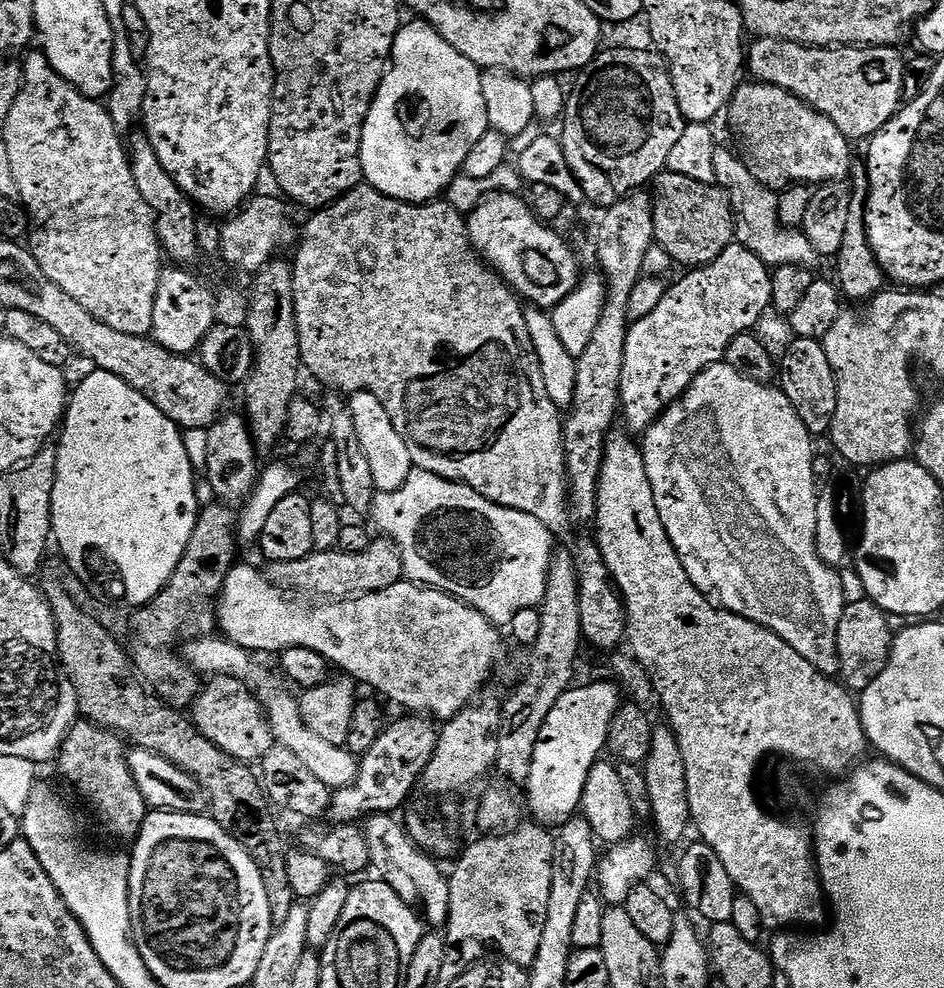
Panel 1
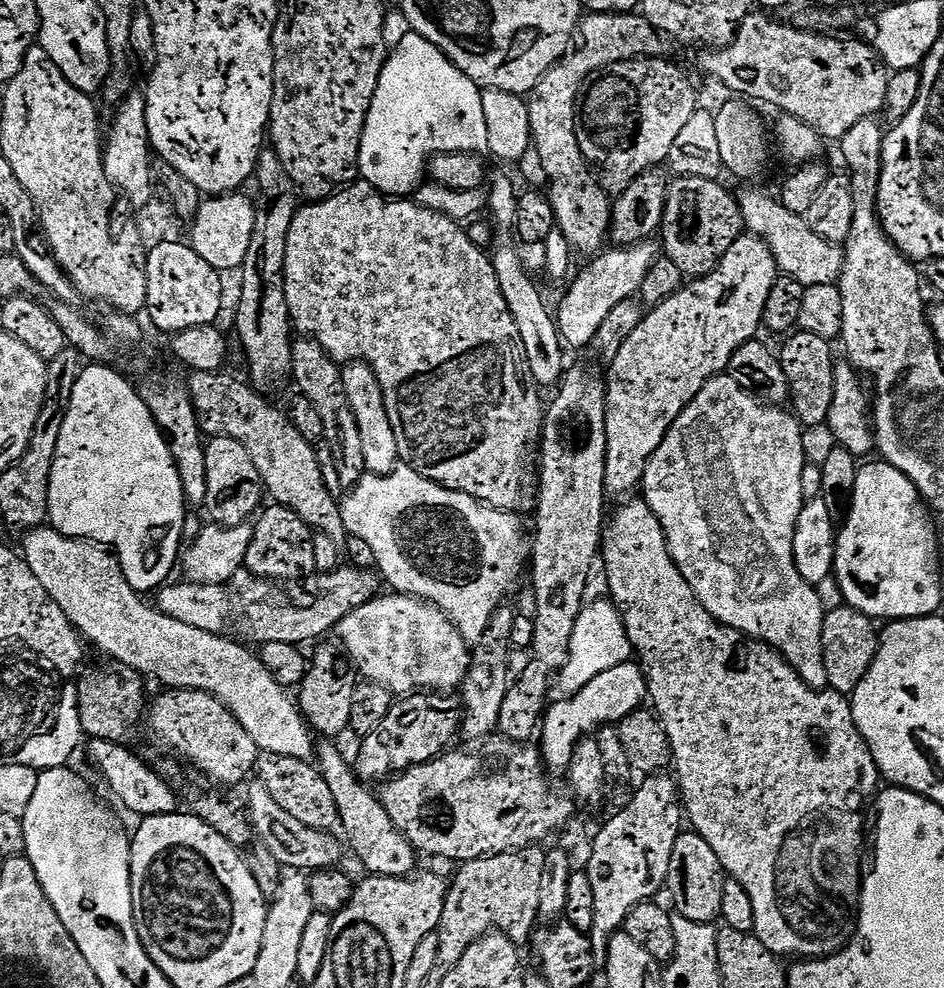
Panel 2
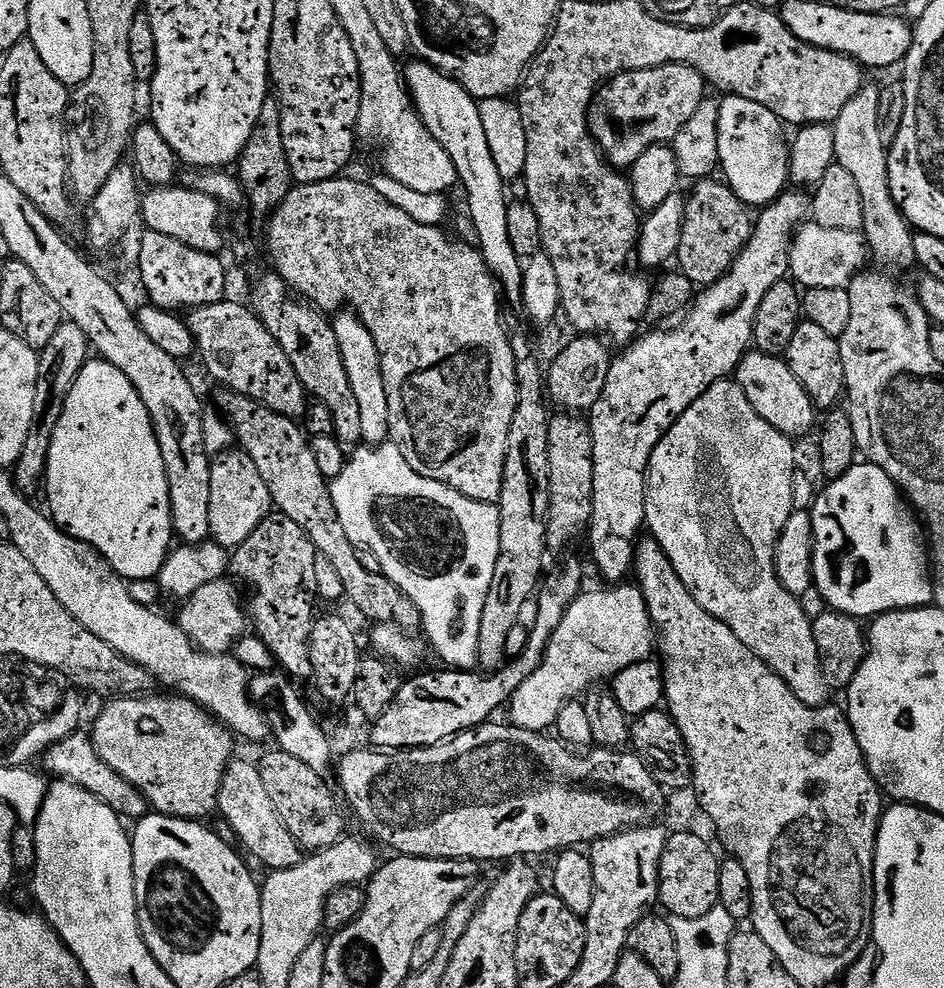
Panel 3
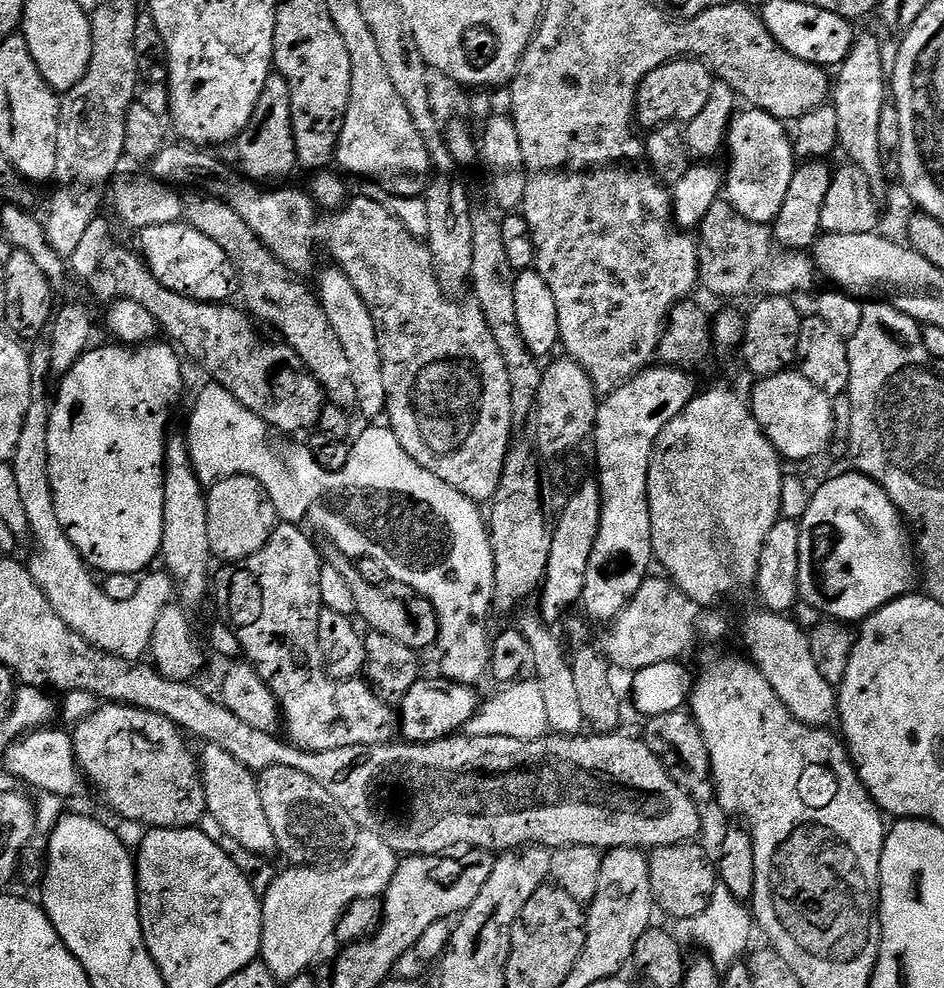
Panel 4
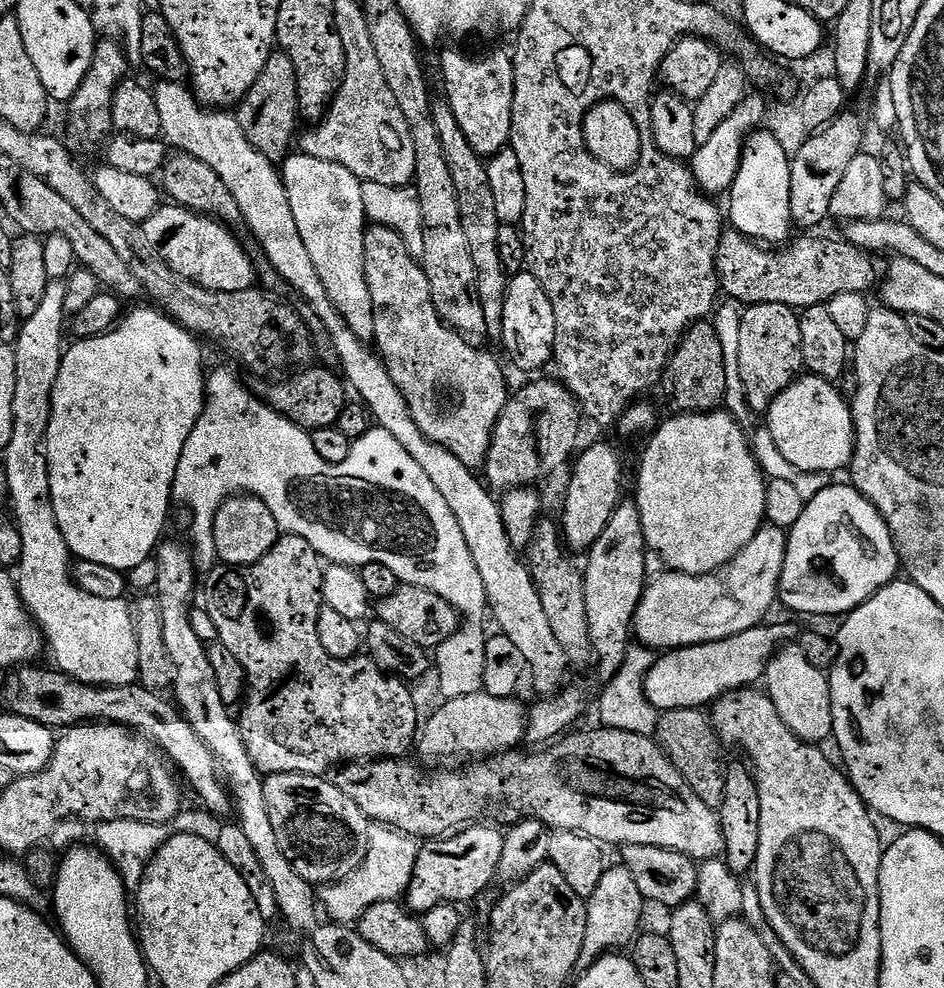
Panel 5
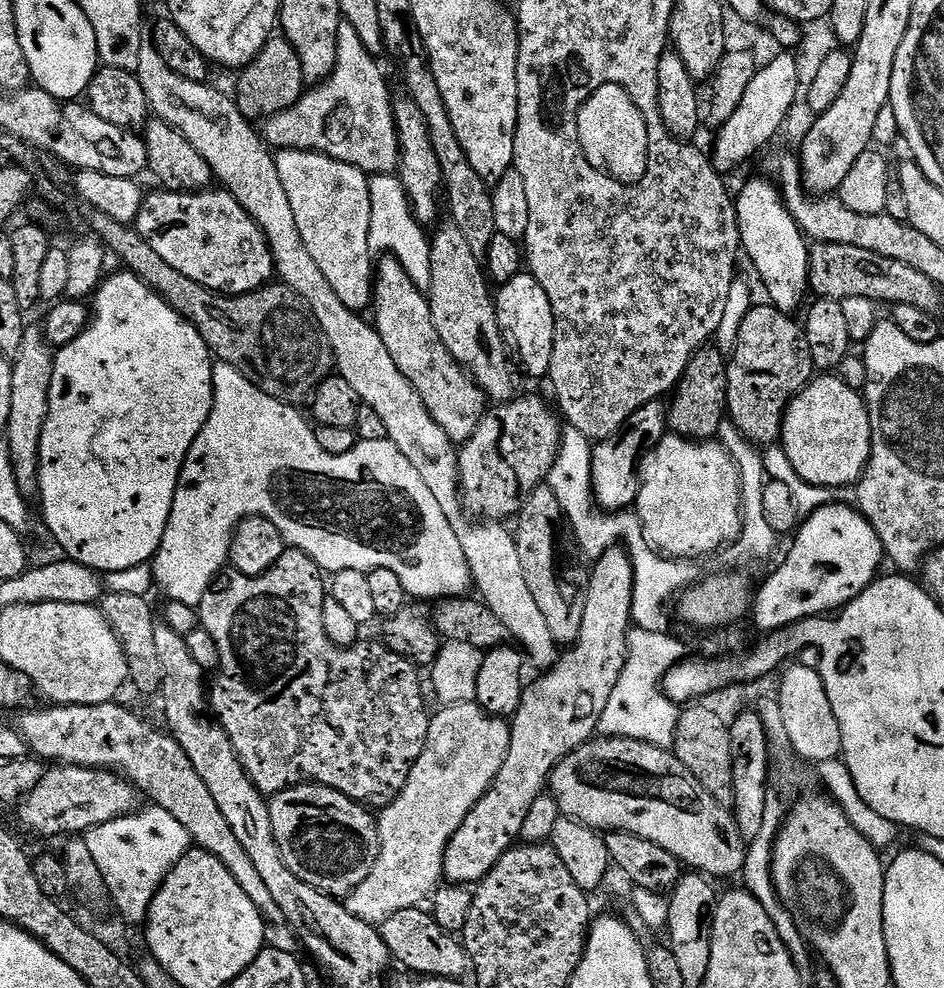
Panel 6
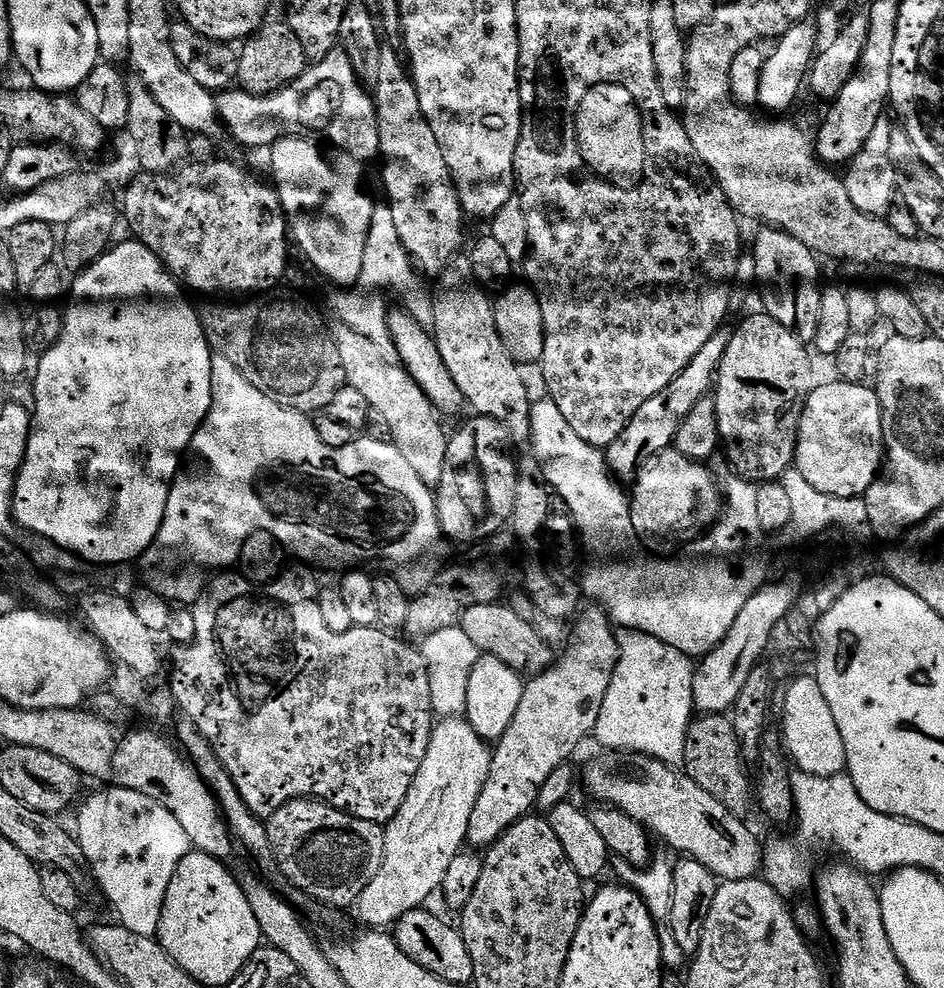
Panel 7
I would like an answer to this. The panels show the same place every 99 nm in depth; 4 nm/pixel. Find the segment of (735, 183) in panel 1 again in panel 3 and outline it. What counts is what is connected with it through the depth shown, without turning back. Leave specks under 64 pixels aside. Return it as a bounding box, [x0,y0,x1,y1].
[788,222,870,290]

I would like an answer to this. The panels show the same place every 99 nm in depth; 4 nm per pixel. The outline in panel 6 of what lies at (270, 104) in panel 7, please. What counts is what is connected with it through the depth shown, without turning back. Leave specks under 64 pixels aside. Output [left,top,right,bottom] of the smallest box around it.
[263,22,400,177]

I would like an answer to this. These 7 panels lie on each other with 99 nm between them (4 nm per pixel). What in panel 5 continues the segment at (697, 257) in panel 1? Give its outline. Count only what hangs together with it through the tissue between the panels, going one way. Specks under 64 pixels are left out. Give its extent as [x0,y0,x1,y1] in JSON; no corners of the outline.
[716,231,874,310]

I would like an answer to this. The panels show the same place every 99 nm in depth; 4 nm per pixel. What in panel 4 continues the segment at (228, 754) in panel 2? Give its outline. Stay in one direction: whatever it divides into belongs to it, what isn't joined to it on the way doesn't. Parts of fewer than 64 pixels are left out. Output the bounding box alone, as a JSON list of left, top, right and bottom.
[71,702,208,828]

